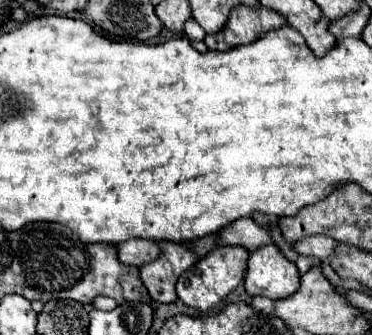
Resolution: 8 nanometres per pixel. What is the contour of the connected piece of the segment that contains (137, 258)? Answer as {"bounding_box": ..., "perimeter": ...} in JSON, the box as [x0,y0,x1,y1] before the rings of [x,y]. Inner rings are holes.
{"bounding_box":[118,241,160,267],"perimeter":[[[124,241],[118,245],[118,257],[124,265],[140,267],[160,257],[160,247],[154,241]]]}

